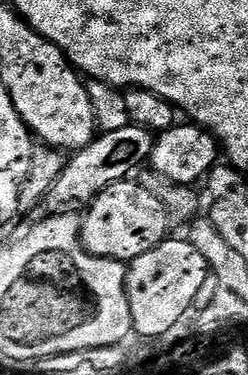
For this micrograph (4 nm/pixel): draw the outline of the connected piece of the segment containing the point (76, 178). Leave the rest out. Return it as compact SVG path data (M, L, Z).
M128 124L126 127L118 127L109 133L101 132L92 138L92 142L84 149L75 150L65 160L64 170L58 175L58 179L53 183L52 190L46 194L47 204L52 207L68 207L71 201L84 201L91 203L108 185L113 185L115 181L123 181L131 178L151 158L152 142L154 134L150 129L144 129L141 125Z

